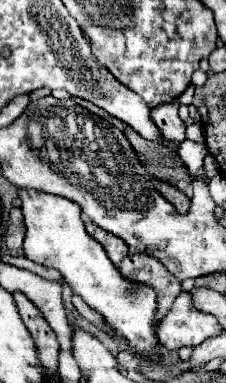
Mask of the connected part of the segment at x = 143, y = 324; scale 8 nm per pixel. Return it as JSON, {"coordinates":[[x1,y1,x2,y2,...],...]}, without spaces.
{"coordinates":[[22,188,22,212,26,222,24,254,32,262,48,268,56,268,64,282,78,294,92,310,118,330,128,342,130,352,140,358,140,364,158,362,158,350,162,348,156,338,156,292,148,284,126,280,114,262,106,256,102,244,88,236,80,220,80,206,62,196,36,192]]}

